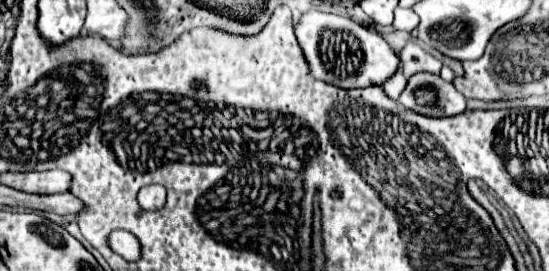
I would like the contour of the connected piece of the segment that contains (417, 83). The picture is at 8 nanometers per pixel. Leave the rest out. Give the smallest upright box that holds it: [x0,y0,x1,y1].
[399,72,465,118]

